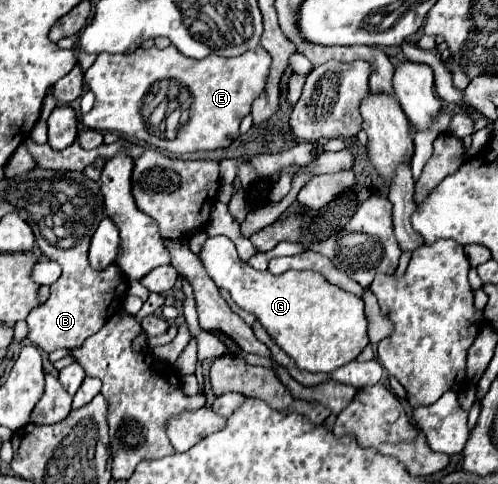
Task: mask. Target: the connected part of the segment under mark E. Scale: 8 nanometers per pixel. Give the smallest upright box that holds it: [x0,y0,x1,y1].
[82,45,272,155]

